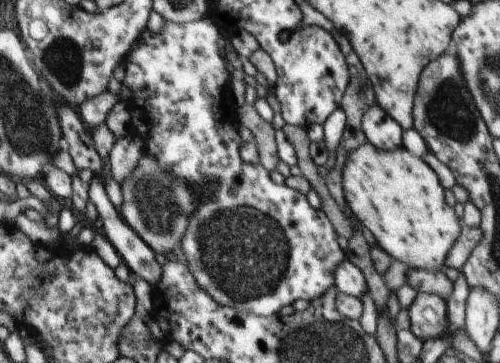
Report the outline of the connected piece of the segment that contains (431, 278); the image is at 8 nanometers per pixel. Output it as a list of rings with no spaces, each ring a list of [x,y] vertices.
[[[409,268],[405,274],[405,284],[411,286],[417,293],[437,294],[445,301],[453,292],[453,282],[447,278],[444,270],[429,272],[429,270]]]

